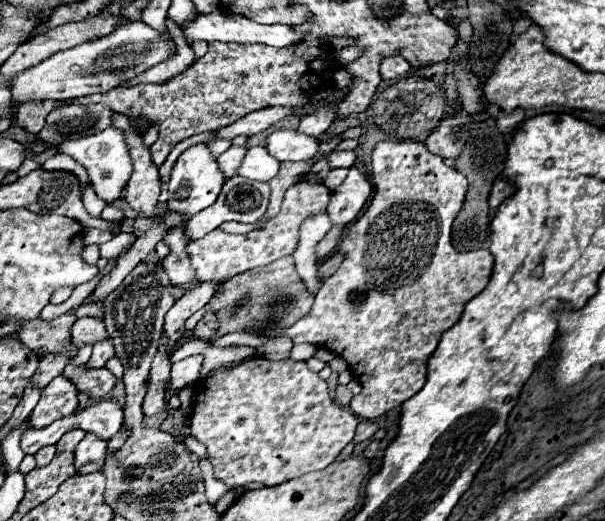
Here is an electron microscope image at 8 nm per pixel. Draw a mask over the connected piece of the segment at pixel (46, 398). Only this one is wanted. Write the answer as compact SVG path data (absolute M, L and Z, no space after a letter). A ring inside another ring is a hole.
M59 376L51 380L47 388L41 390L41 400L35 406L33 414L29 416L29 424L31 428L45 428L51 422L75 412L77 404L79 404L79 398L77 398L75 384Z

